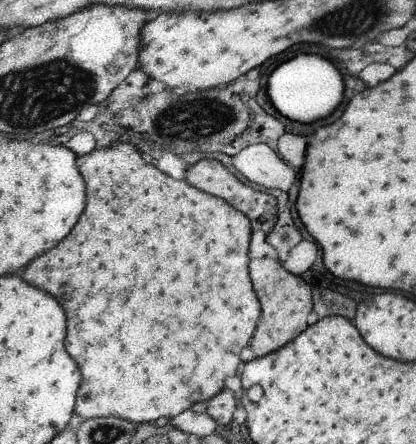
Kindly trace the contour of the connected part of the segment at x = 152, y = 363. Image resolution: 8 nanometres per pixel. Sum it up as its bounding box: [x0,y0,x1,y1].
[21,142,261,424]

